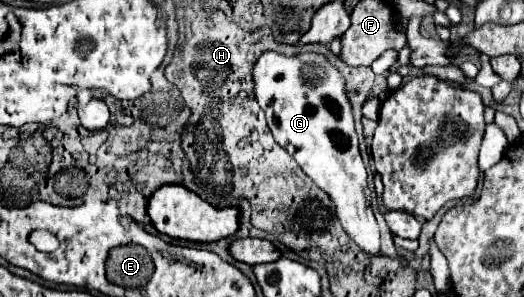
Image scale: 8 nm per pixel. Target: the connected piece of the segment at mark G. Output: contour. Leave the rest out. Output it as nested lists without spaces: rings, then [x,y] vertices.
[[[268,51],[254,67],[254,93],[266,113],[276,143],[282,145],[296,159],[300,169],[330,195],[344,233],[354,239],[362,253],[370,257],[380,255],[380,233],[370,207],[366,167],[358,151],[352,107],[338,69],[316,53],[286,57]]]

